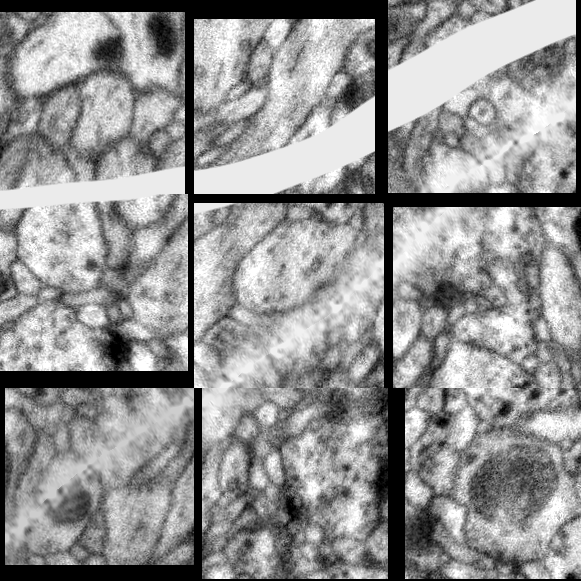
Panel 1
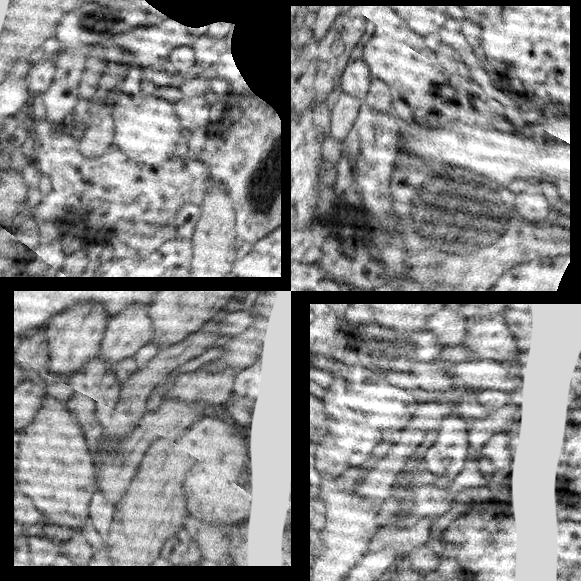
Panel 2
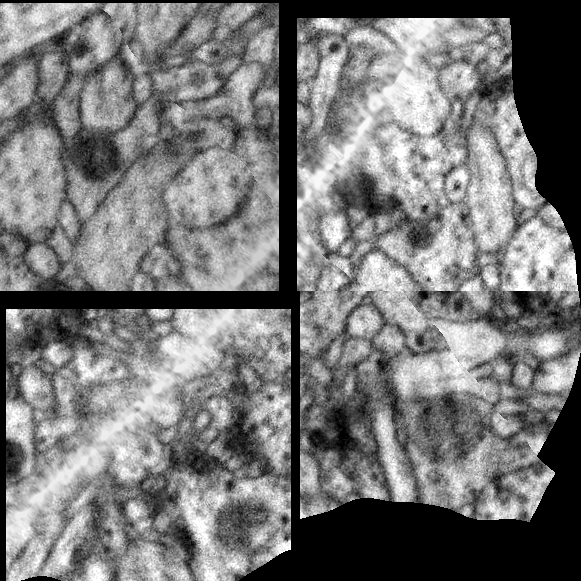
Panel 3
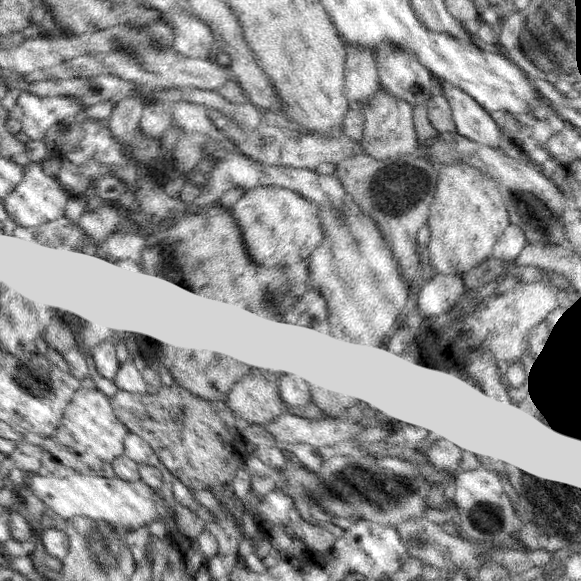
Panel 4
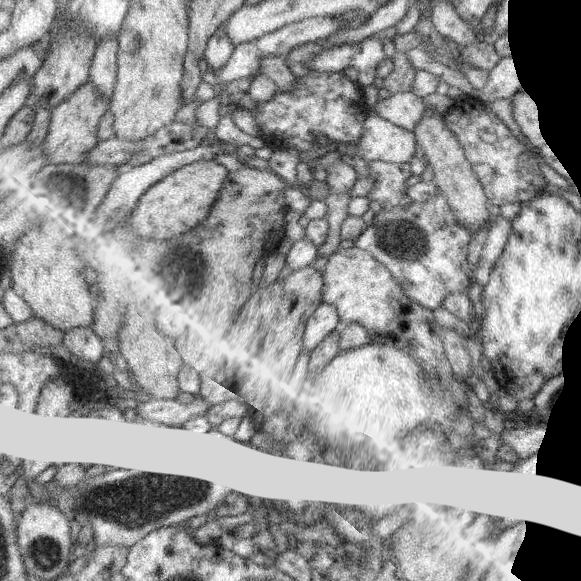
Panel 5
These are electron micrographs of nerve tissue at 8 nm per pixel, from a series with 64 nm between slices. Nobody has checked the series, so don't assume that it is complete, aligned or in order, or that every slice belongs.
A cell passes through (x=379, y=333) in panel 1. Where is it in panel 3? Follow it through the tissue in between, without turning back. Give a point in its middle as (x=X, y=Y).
(x=334, y=229)

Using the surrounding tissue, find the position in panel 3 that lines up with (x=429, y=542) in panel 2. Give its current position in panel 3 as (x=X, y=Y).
(x=143, y=495)

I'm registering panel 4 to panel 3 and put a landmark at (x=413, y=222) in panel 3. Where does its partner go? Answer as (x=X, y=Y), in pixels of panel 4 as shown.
(x=34, y=368)

